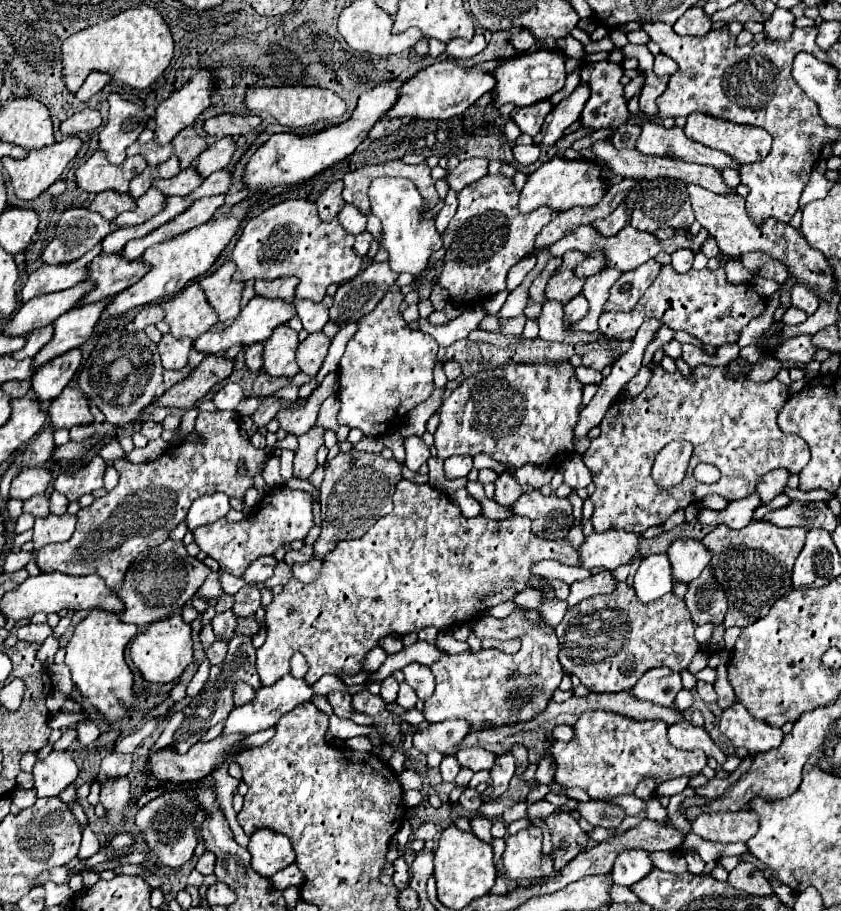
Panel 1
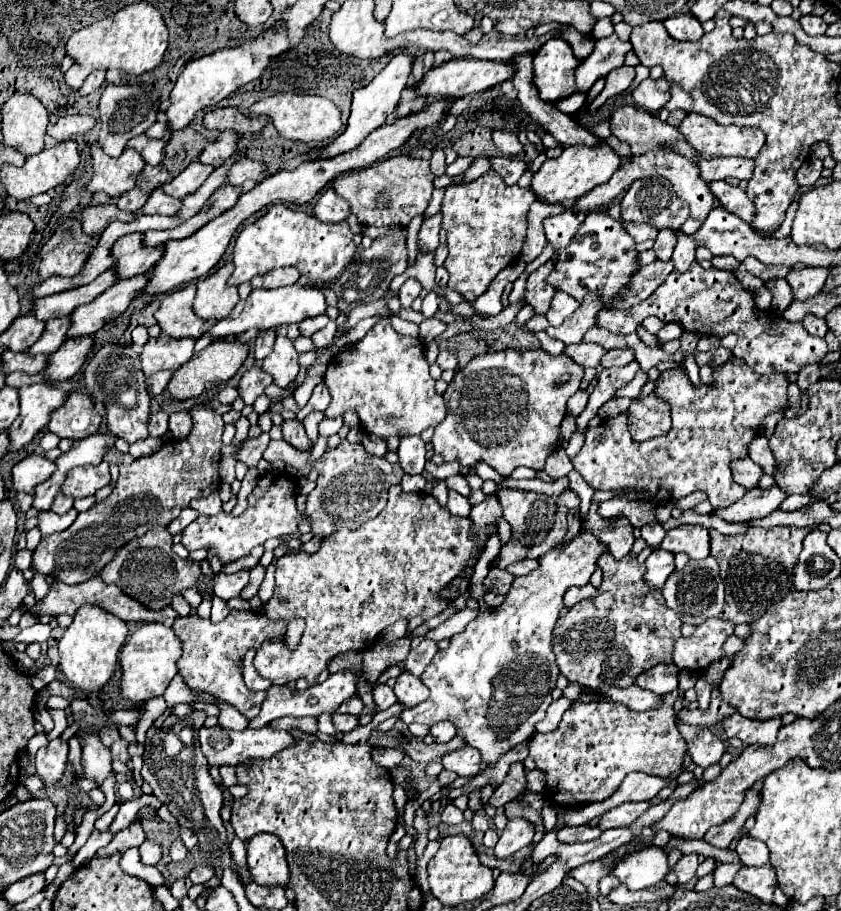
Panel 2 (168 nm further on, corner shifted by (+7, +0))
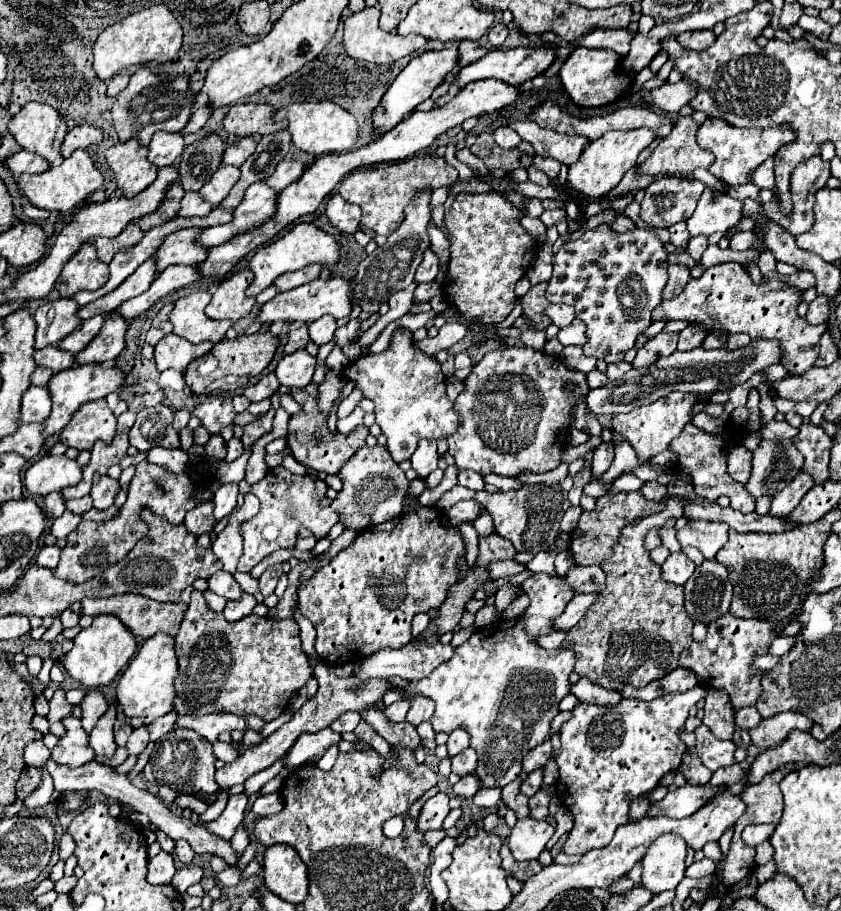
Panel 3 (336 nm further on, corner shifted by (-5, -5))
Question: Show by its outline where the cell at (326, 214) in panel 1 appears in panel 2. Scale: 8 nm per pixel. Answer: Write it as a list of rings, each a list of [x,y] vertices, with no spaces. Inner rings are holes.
[[[327,188],[315,206],[315,216],[323,222],[343,222],[349,216],[349,204],[337,196],[333,188]]]

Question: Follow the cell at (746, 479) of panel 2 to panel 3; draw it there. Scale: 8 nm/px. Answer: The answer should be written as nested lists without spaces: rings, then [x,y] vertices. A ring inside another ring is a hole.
[[[743,445],[735,447],[731,453],[729,453],[729,475],[739,481],[739,483],[747,483],[747,477],[751,477],[751,459],[753,459],[753,453],[747,451]]]

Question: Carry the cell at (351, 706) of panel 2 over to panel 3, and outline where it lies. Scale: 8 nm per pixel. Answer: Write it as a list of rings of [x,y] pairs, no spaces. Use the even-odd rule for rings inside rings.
[[[347,712],[335,720],[330,728],[340,734],[353,732],[357,724],[361,721],[361,716],[358,712]]]

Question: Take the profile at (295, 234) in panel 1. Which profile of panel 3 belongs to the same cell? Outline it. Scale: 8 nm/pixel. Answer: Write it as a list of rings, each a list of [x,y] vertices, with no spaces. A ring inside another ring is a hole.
[[[297,223],[283,237],[279,237],[277,241],[271,241],[271,243],[257,249],[257,253],[251,259],[251,271],[253,271],[255,279],[247,287],[247,297],[257,297],[279,275],[283,275],[287,271],[297,271],[297,269],[303,269],[305,265],[311,265],[311,263],[319,263],[323,267],[325,265],[333,267],[339,261],[341,261],[341,245],[335,241],[333,235],[321,231],[313,223]]]

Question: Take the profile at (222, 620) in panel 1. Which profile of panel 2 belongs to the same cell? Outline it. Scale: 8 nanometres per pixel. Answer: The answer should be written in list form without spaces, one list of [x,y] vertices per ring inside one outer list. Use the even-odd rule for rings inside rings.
[[[215,596],[215,598],[213,598],[213,608],[211,608],[211,622],[221,622],[229,612],[231,612],[231,610],[229,610],[227,602]]]

